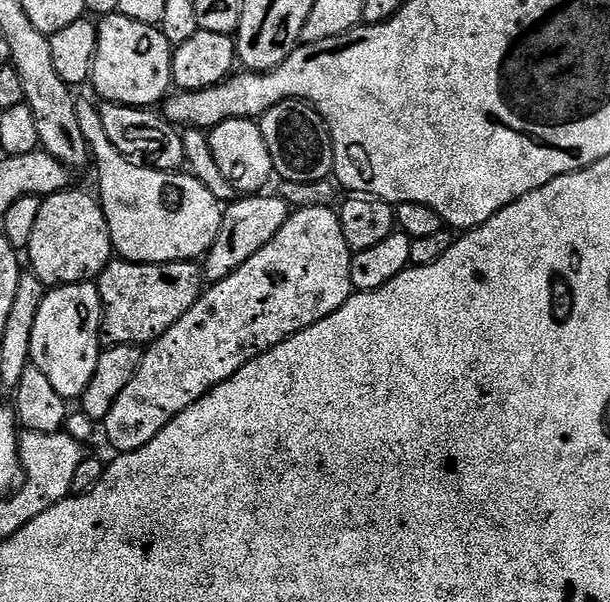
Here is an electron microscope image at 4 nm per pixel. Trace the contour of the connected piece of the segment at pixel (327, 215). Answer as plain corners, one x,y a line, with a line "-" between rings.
328,207
297,208
288,221
284,221
284,229
280,229
280,233
276,233
260,253
248,257
248,261
244,261
236,273
224,277
224,281
207,286
196,305
192,305
192,309
188,309
188,313
184,313
168,333
145,348
136,377
132,377
124,393
116,397
112,413
108,413
104,420
106,439
115,447
113,450
121,453
148,445
148,441
168,425
168,421
184,413
188,405
200,401
200,397
213,387
228,381
228,377
248,365
248,361
308,329
308,325
316,325
316,321
324,321
324,317
336,313
336,309
340,309
354,291
350,280
351,258
352,252
348,241
344,241
344,229
340,229
337,210

